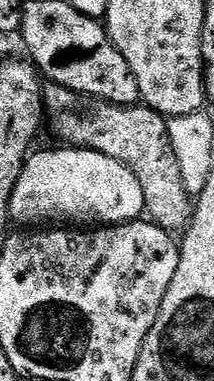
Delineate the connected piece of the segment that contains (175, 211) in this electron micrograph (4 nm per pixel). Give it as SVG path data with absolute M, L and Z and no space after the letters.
M52 82L44 85L43 99L48 127L49 124L53 127L62 145L90 148L92 152L107 154L123 162L123 166L139 178L139 186L143 186L148 219L170 234L188 228L193 219L194 201L180 173L179 158L168 136L169 120L166 117L160 116L153 108L146 108L141 102L109 104L105 100L82 98Z

